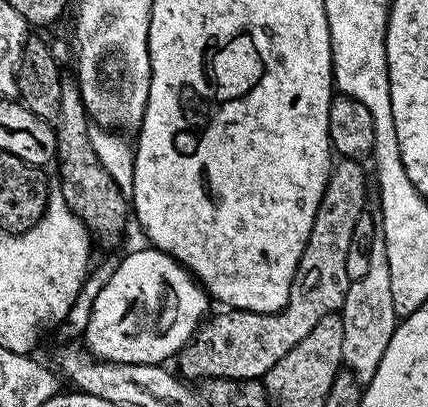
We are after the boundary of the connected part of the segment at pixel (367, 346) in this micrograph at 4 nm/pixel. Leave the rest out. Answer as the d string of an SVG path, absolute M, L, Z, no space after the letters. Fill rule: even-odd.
M380 231L372 239L370 264L366 276L350 282L347 297L344 298L344 305L339 314L343 321L344 366L353 372L360 384L367 384L378 371L378 363L382 360L399 322L399 317L394 311L394 298L391 296L386 239Z

